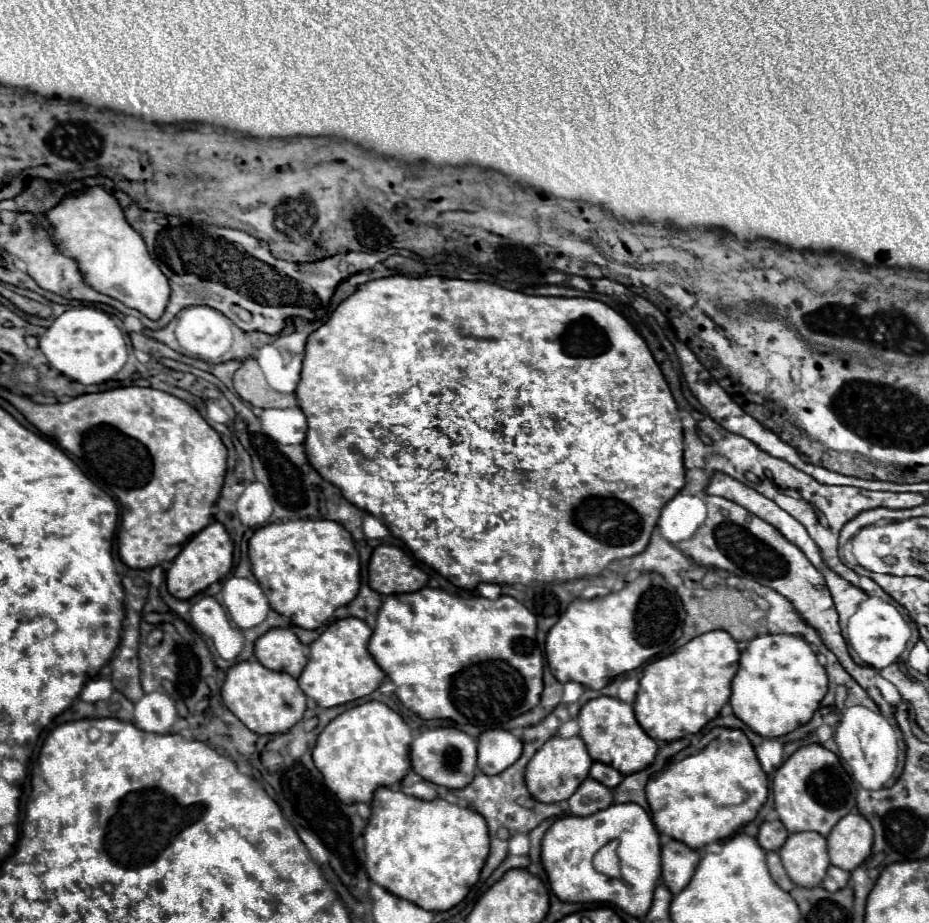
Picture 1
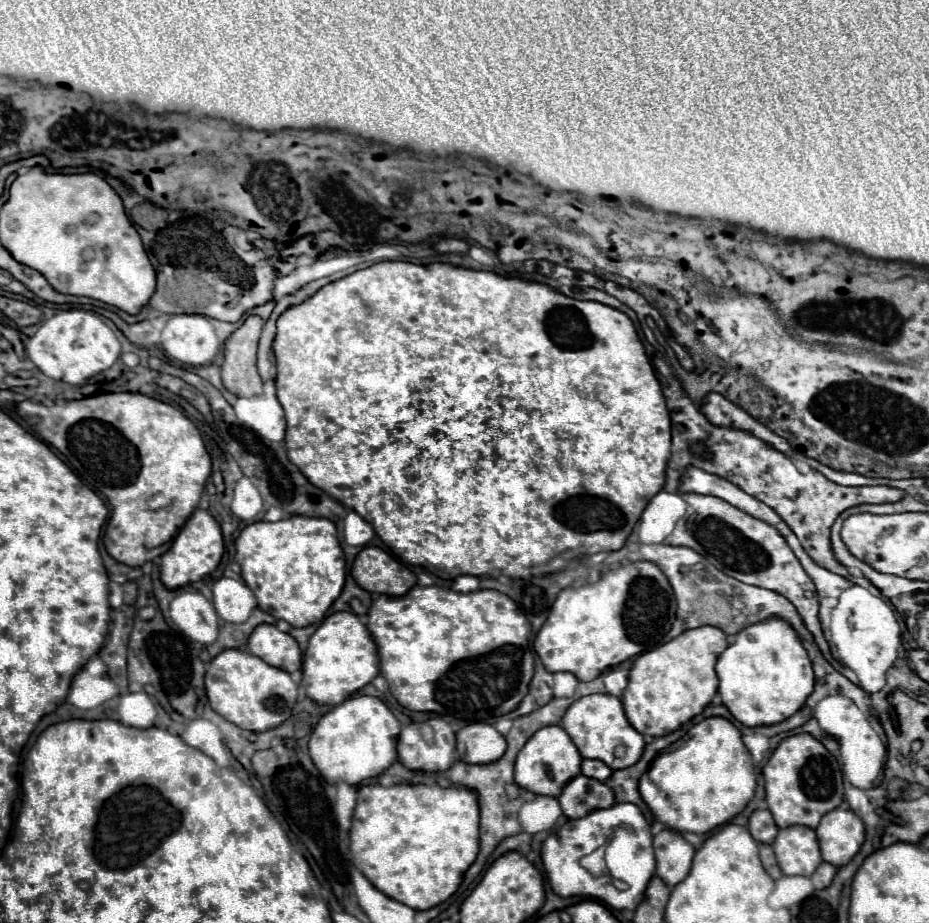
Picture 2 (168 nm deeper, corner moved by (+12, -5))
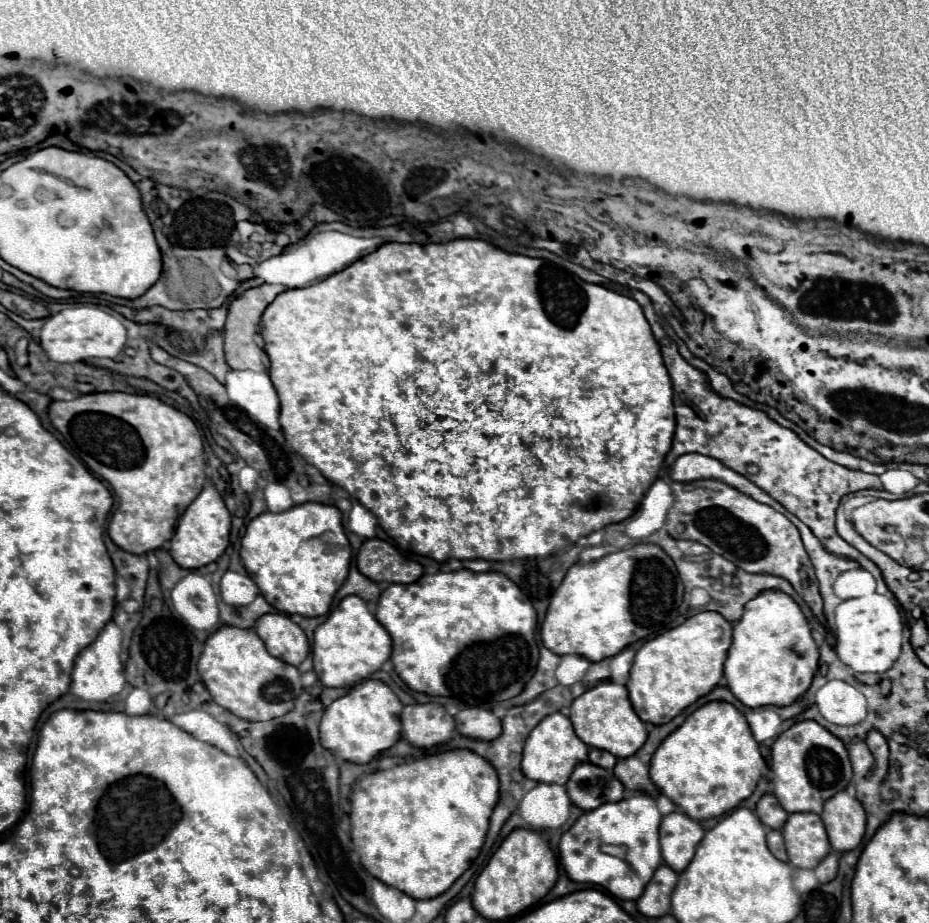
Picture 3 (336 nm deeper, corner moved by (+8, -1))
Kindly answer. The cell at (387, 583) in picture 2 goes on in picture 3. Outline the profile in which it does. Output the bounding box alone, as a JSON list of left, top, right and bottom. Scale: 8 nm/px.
[357,538,423,584]

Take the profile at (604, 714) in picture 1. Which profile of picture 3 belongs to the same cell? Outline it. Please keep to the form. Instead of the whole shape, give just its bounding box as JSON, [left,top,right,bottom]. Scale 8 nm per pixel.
[569,680,647,758]

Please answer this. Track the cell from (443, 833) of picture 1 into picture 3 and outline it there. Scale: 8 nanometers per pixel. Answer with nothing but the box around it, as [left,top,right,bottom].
[351,748,499,898]

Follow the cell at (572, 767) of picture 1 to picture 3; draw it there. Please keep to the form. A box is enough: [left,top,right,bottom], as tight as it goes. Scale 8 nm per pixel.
[523,712,589,784]

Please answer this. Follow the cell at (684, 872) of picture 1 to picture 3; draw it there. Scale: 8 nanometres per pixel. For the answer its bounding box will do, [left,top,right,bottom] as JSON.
[661,810,705,872]

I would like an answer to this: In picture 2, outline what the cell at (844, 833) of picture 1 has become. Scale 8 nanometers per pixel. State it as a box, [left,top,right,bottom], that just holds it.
[815,808,865,868]

